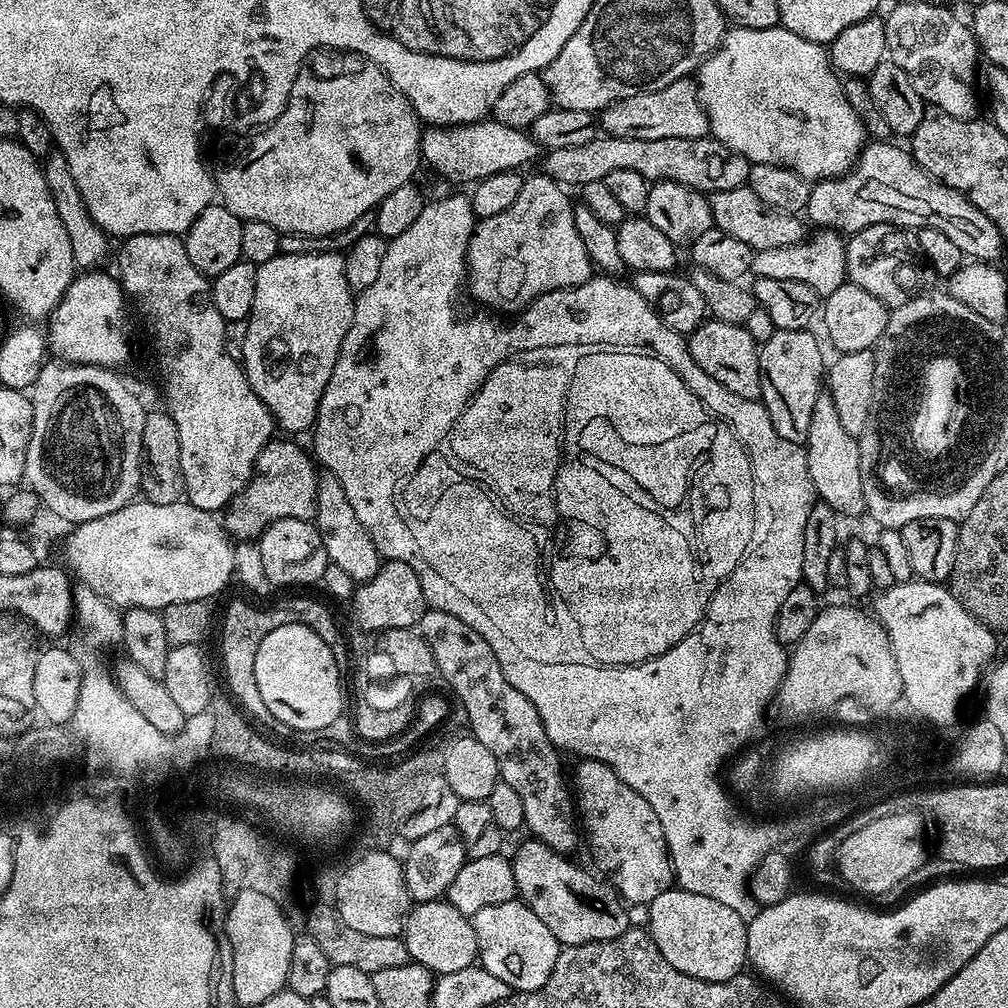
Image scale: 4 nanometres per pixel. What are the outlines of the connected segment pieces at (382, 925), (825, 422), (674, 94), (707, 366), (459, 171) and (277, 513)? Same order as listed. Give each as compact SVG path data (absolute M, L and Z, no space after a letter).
M388 850L361 851L357 860L341 871L334 907L342 922L361 934L375 934L377 938L400 936L408 921L410 897L406 890L404 865L391 854Z
M821 394L814 402L814 412L810 414L810 430L802 447L810 470L812 488L817 497L823 503L830 505L841 517L860 515L863 517L866 509L864 507L864 467L860 461L860 441L857 437L846 434L846 429L842 427L842 422L838 419L838 410L834 410L834 404L827 394Z
M692 78L614 102L599 113L598 124L607 135L618 138L702 138L709 135L708 117L704 115L696 81Z
M708 318L693 332L687 333L686 339L690 358L694 358L694 362L698 362L698 366L710 374L710 378L715 378L721 386L726 386L726 390L741 398L760 400L760 349L743 324Z
M485 118L477 124L461 124L459 126L428 126L423 129L420 137L420 155L425 165L429 164L440 176L445 176L452 186L471 186L476 181L486 178L490 174L515 172L524 170L527 164L532 164L541 159L542 149L534 137L527 131L510 126L502 126L502 122Z
M273 439L258 461L258 471L223 513L222 523L229 537L252 542L268 525L280 519L315 521L318 471L313 457L309 453L308 456L288 440Z

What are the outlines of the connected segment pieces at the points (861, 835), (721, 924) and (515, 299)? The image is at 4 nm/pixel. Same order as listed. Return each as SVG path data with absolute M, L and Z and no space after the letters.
M906 811L904 814L893 814L889 817L880 818L876 822L871 822L870 826L865 826L862 830L855 831L846 842L842 843L841 848L838 850L834 863L835 871L840 871L841 878L856 892L865 892L868 896L880 896L883 892L894 891L903 880L910 879L924 864L924 824L920 819L922 819L922 816L919 811Z
M675 886L668 888L652 904L647 905L647 931L662 950L662 958L682 970L690 978L705 980L708 984L726 982L745 971L748 959L748 925L730 906L706 898L706 894L690 894Z
M529 175L518 198L507 210L477 223L472 239L468 242L466 257L466 284L472 287L472 296L480 303L477 305L496 314L516 314L542 294L559 288L573 288L592 279L592 260L586 254L586 246L582 246L582 238L578 238L578 230L574 230L574 204L568 201L564 192L568 193L548 175Z

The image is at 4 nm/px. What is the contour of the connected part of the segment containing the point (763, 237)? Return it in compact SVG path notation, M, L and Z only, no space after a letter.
M735 188L734 190L718 190L708 196L708 206L713 225L722 230L722 234L730 234L741 242L746 242L756 252L799 244L805 239L806 231L800 225L801 217L783 208L772 208L762 198L758 198L751 188Z

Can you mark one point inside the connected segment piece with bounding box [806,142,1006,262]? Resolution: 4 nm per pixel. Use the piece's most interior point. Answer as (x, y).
(885, 186)

